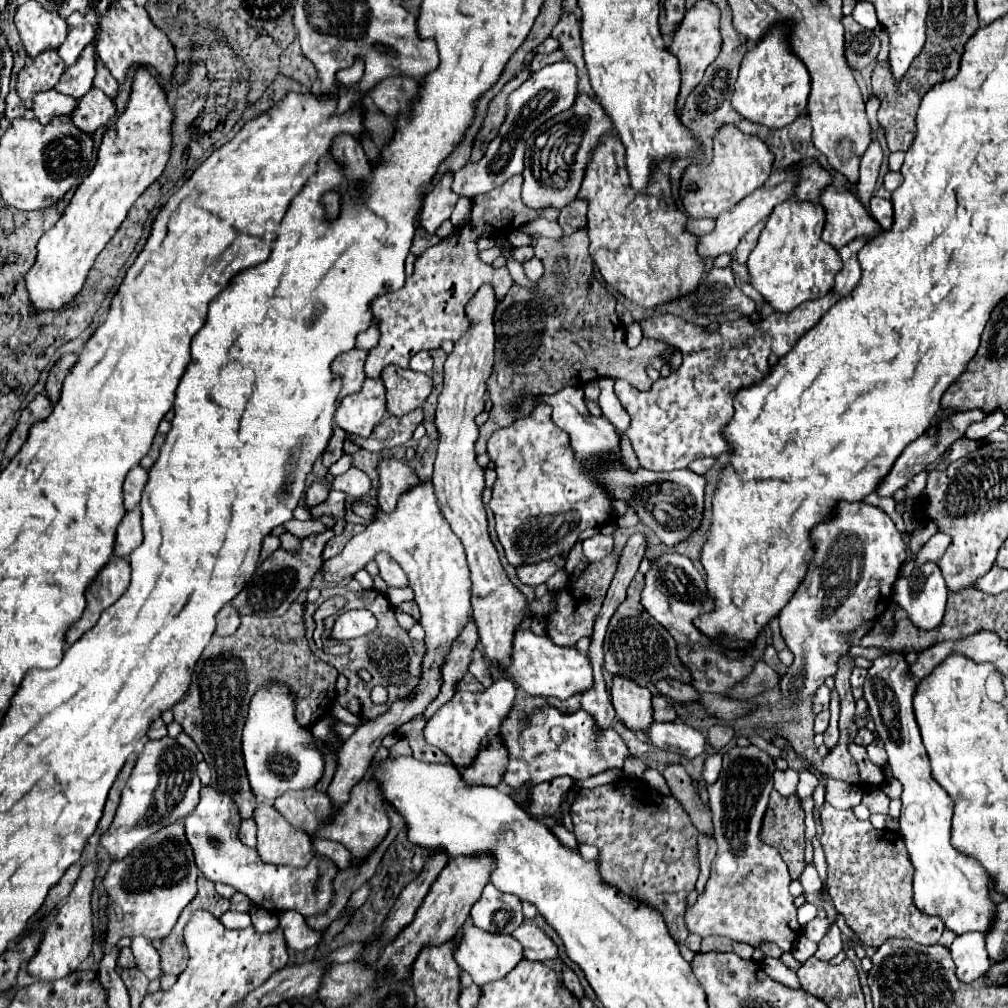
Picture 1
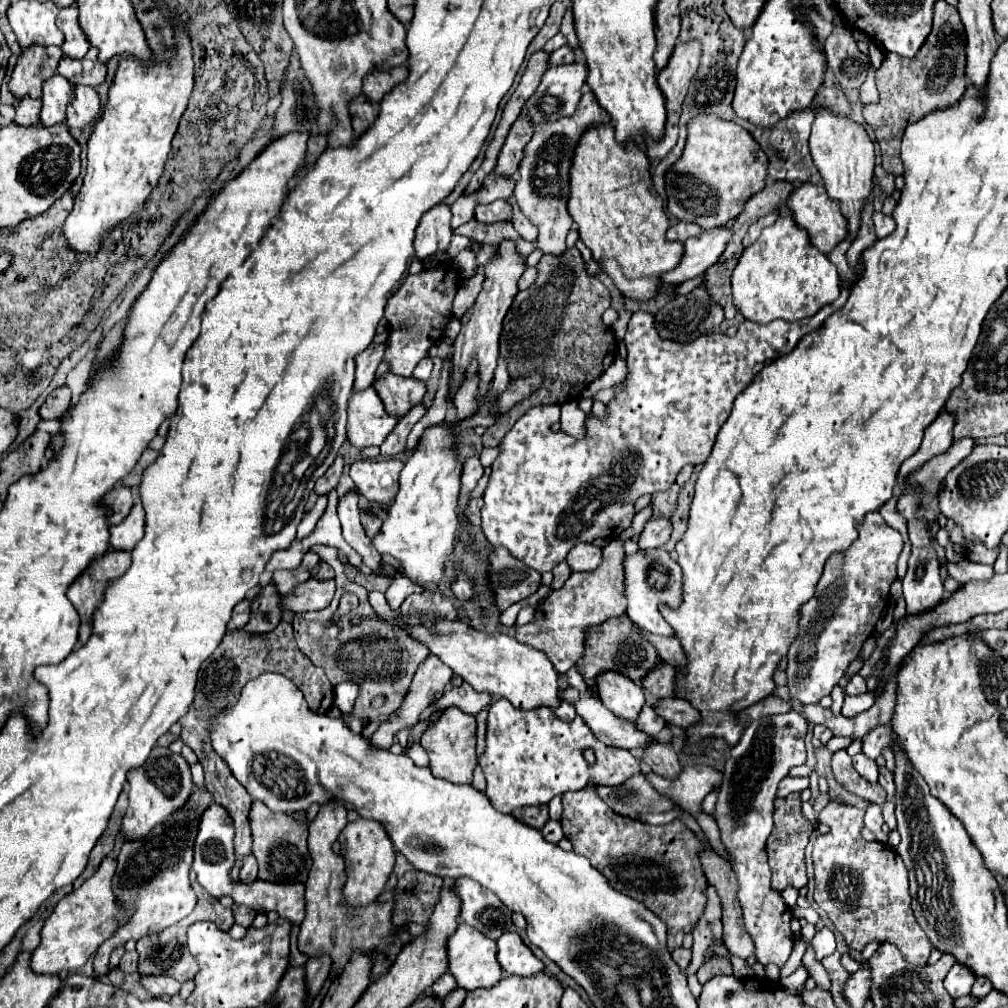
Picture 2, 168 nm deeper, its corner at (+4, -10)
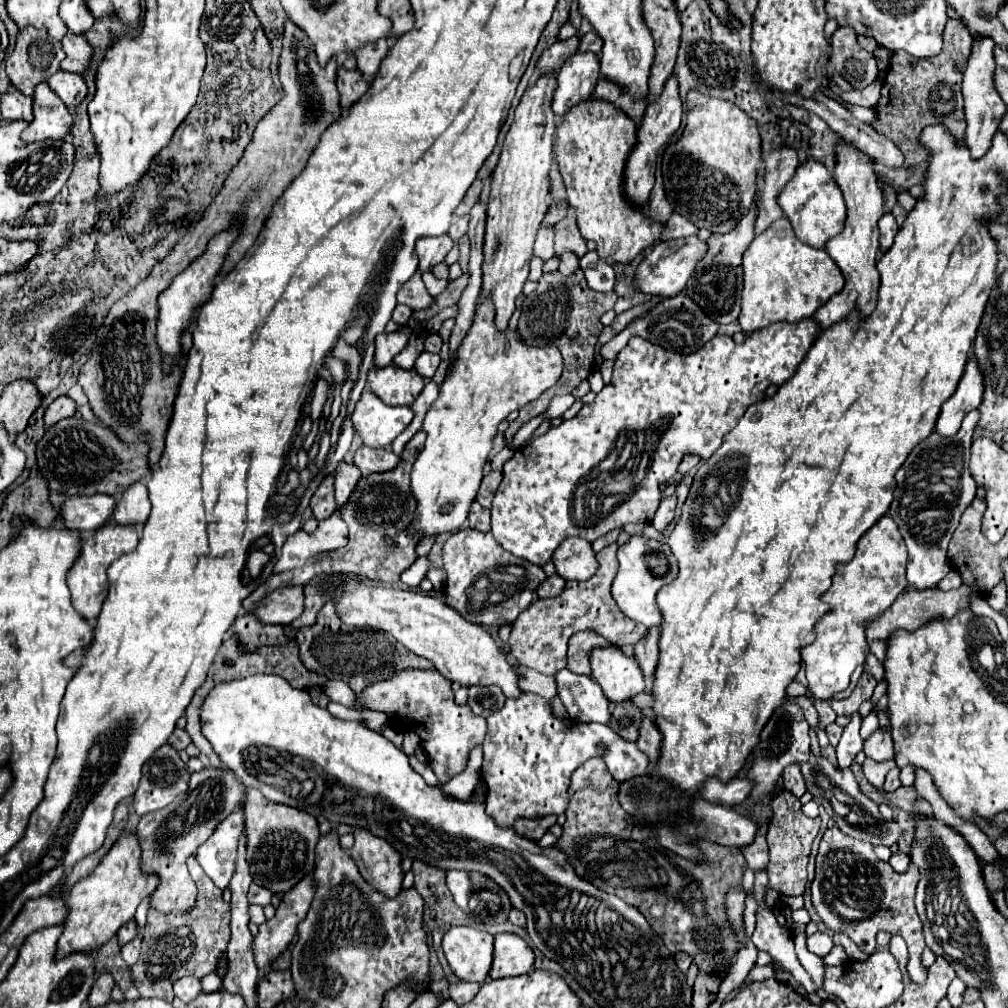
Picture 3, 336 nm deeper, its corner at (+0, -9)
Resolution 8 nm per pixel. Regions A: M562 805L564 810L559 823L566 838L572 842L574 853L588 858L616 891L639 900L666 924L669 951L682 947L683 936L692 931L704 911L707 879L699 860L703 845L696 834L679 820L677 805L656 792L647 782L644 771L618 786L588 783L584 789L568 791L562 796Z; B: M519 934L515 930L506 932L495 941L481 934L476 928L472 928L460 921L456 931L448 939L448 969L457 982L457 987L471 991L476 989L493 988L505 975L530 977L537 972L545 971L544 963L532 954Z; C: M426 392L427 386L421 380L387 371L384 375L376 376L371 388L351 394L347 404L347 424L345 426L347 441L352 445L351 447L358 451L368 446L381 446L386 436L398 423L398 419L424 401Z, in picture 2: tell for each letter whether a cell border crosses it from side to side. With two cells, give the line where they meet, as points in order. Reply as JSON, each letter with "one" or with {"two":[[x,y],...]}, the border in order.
{"A":{"two":[[595,785],[595,793],[622,815],[653,824],[678,819]]},"B":{"two":[[497,941],[496,957],[501,970],[505,974]]},"C":{"two":[[373,385],[383,407],[397,419]]}}

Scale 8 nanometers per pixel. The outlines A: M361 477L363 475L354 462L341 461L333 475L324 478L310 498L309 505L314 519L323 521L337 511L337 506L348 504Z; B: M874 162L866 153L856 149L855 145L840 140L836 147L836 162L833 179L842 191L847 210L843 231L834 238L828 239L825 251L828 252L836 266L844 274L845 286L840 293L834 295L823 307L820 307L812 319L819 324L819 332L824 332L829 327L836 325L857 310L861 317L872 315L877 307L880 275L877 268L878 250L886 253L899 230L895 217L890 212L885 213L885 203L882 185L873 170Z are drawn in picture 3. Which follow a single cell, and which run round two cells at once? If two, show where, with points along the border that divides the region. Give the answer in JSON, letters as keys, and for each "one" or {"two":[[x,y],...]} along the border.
{"A":{"two":[[333,473],[334,502],[337,505]]},"B":{"two":[[885,213],[877,221],[879,249]]}}

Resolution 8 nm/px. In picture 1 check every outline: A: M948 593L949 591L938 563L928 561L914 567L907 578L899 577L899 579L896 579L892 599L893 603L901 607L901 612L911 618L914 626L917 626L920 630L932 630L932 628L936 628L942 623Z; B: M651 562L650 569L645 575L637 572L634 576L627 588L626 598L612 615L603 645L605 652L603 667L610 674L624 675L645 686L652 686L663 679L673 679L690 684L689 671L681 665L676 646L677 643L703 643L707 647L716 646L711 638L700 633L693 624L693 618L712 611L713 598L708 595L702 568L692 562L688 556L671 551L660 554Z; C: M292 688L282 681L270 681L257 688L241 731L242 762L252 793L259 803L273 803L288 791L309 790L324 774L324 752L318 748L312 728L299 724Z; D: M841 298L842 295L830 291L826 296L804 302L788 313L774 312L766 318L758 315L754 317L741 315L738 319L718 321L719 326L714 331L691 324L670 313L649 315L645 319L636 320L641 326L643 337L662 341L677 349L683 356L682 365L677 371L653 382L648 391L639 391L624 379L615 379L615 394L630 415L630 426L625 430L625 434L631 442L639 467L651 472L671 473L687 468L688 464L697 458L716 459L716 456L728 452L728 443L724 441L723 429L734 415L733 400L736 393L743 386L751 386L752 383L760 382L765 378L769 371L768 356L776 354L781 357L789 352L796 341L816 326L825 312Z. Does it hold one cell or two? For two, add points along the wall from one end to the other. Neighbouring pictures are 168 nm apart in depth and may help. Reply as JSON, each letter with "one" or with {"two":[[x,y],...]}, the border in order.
{"A":"one","B":{"two":[[645,575],[643,577],[644,583],[640,591],[639,602],[677,642]]},"C":"one","D":"one"}

